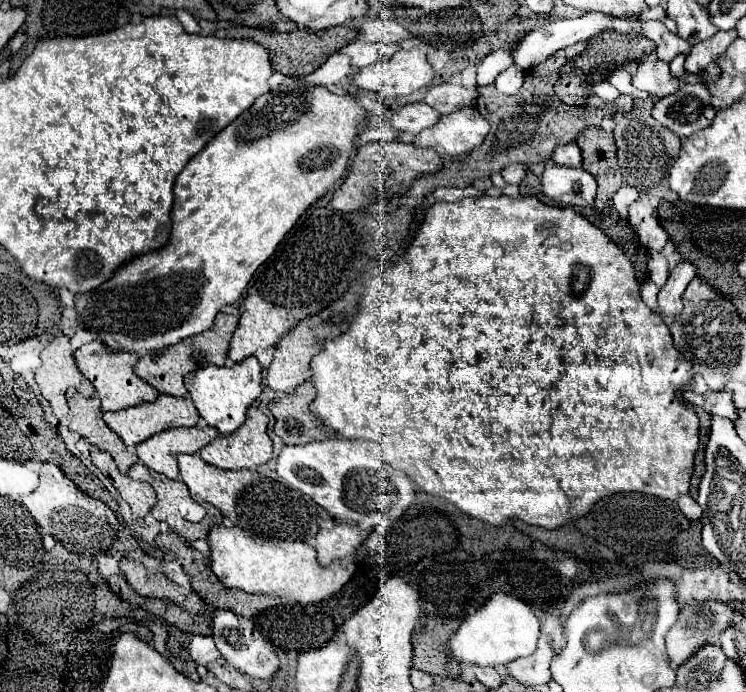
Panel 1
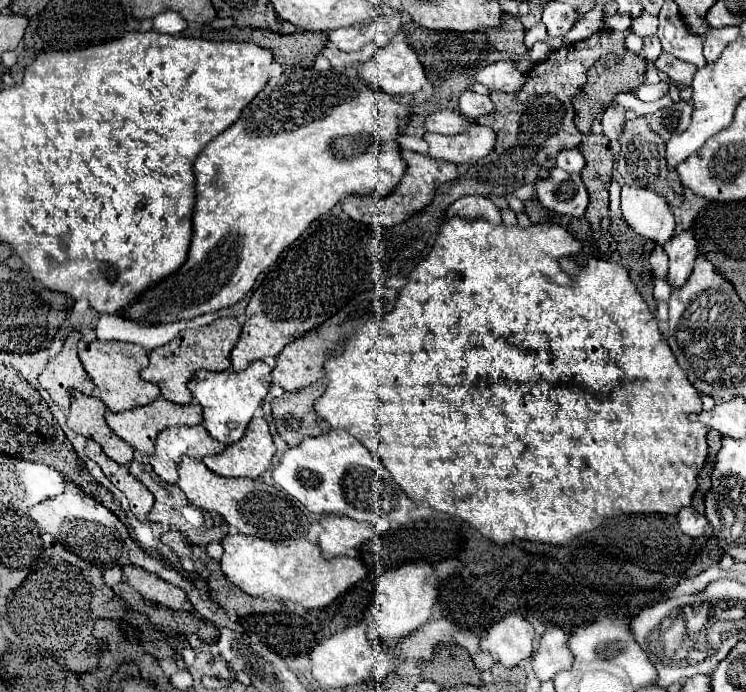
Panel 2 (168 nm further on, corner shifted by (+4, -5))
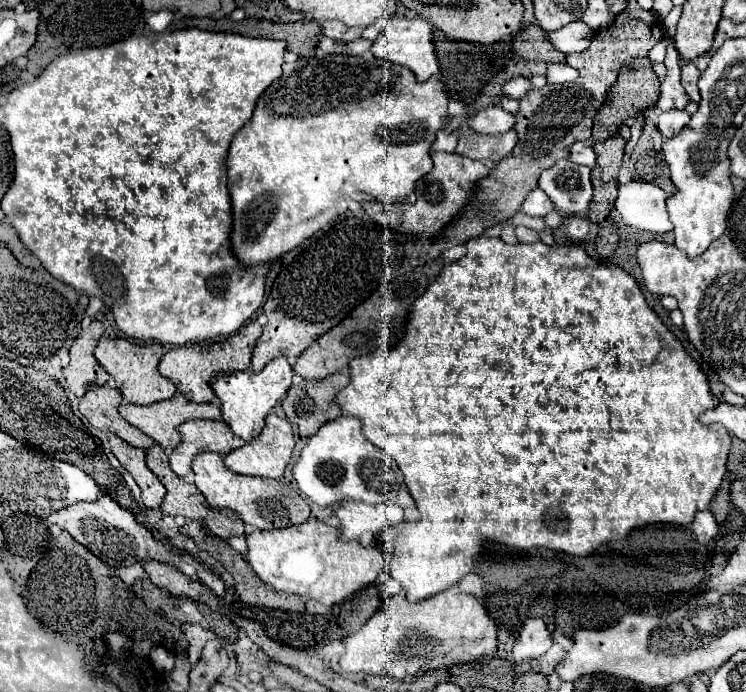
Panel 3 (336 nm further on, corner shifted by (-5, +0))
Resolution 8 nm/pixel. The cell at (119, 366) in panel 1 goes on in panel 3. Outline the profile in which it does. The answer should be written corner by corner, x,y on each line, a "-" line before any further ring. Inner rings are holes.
114,339
114,341
100,341
96,347
98,363
112,375
114,385
120,389
124,401
134,405
152,405
175,395
176,385
158,373
160,357
162,357
160,343
138,345
130,339

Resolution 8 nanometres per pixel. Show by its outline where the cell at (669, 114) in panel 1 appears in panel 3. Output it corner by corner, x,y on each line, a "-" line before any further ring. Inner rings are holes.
666,111
658,115
658,131
664,137
674,137
680,133
680,129
690,121
690,115
686,111

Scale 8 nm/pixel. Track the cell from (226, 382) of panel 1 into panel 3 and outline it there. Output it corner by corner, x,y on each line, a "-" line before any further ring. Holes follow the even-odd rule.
278,357
270,361
260,373
254,371
236,371
236,373
220,373
212,379
212,389
220,401
222,407
222,419
230,425
232,433
242,437
244,441
256,439
264,429
266,415
274,409
274,405
280,401
282,395
292,385
294,369
288,363
286,357

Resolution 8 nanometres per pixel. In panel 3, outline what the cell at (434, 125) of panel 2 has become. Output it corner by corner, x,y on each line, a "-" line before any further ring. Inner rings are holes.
500,105
488,107
478,111
472,119
466,121
466,125
476,131
476,133
488,133
488,135
498,135
498,133
506,133
514,127
516,123
516,115
504,111

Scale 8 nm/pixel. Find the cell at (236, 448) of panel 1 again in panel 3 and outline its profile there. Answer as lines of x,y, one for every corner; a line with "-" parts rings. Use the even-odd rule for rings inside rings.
268,415
266,417
266,427
260,433
260,439
254,439
250,443
246,443
244,447
228,453
224,457
224,463
230,471
236,471
240,475
258,475
258,477
270,477
270,479
280,479
284,477
284,469
290,463
292,457
292,449
294,449
294,433
292,433
292,425
286,419
280,419
278,415

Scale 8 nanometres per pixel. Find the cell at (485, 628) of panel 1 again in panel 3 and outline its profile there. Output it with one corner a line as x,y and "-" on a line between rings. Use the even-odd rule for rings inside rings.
528,618
528,621
524,623
524,627
520,629
518,633
518,641
514,645
514,657
520,661
520,659
530,659
532,653
538,657
542,653
546,653
548,649
548,643
544,645
544,627
546,623
540,618

